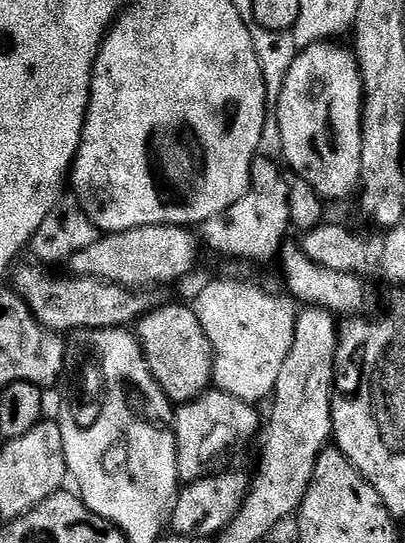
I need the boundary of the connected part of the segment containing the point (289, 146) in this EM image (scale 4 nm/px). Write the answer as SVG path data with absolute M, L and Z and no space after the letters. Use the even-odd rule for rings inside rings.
M328 41L312 45L312 47L300 50L299 56L293 61L293 69L289 69L289 77L285 77L284 89L280 93L277 106L277 118L280 123L281 133L284 135L284 151L282 158L292 167L298 178L308 182L324 201L330 199L347 199L351 194L356 194L360 186L363 174L361 173L361 127L363 125L363 78L359 68L359 58L354 50L338 47L338 42Z

